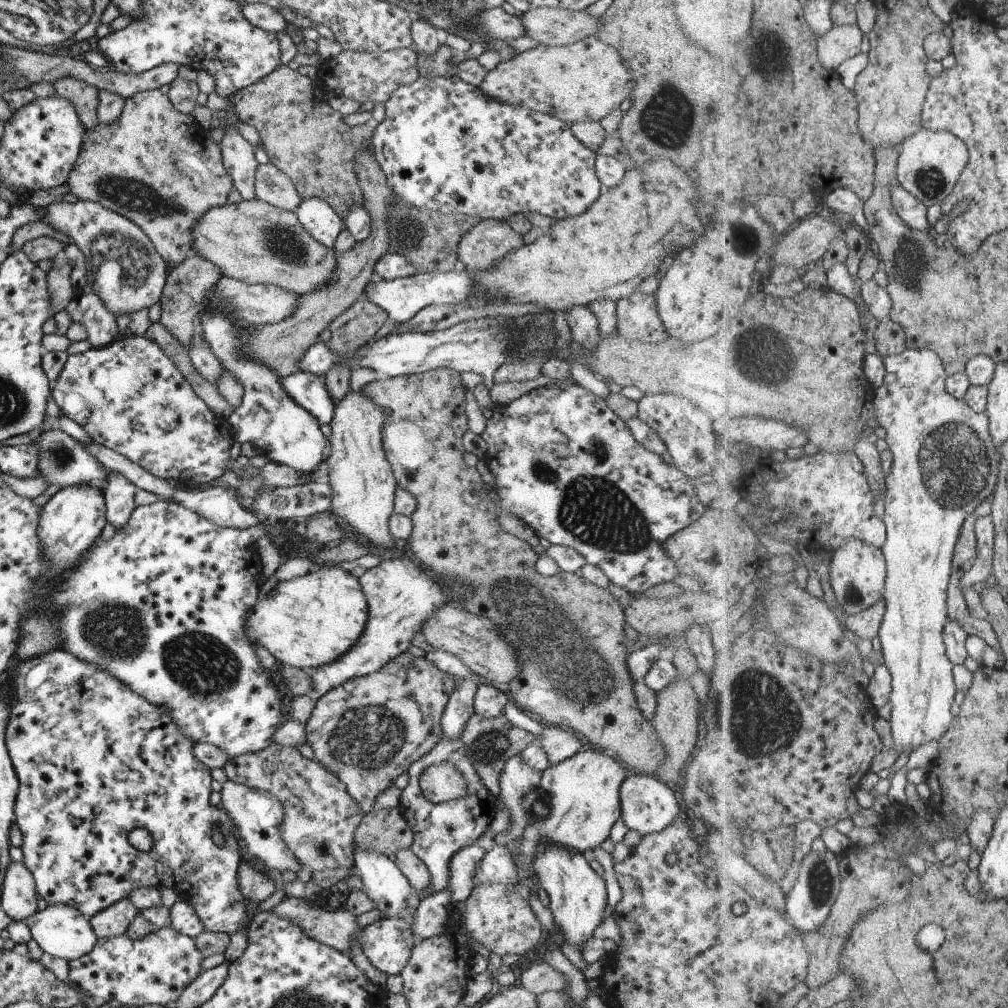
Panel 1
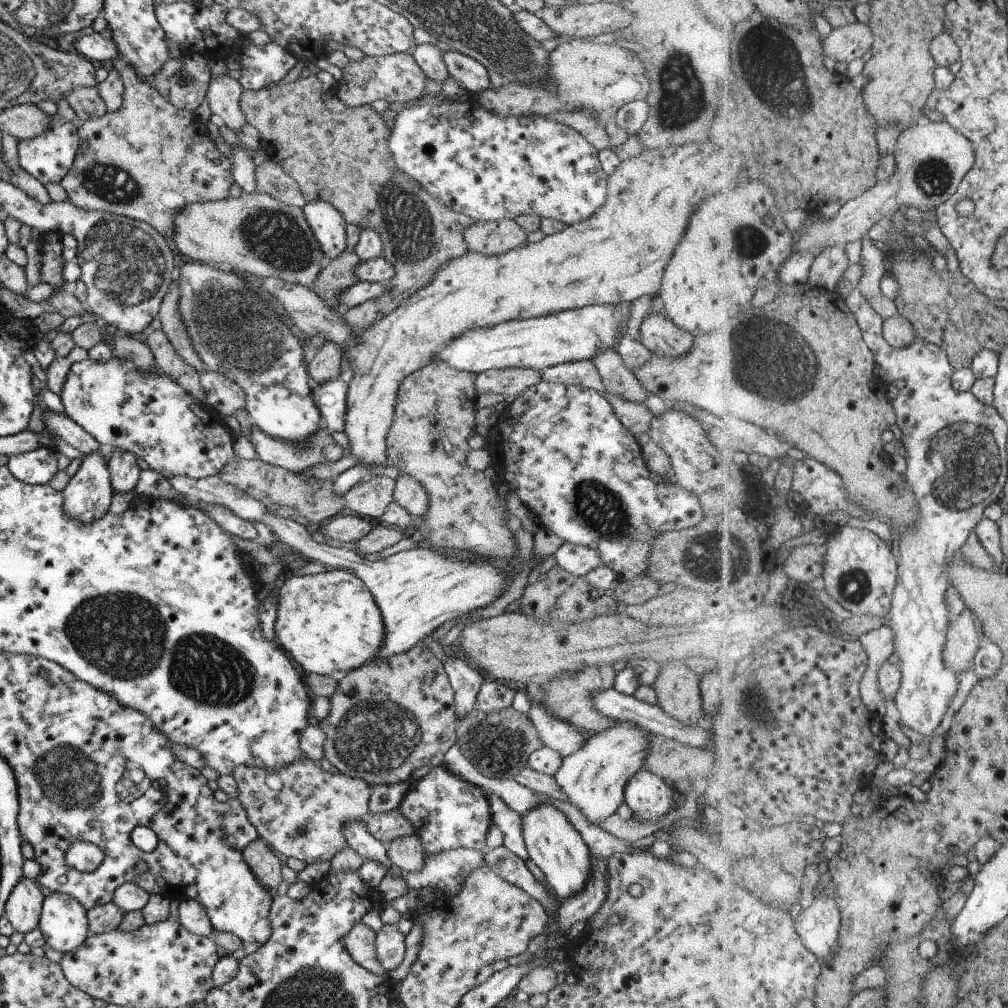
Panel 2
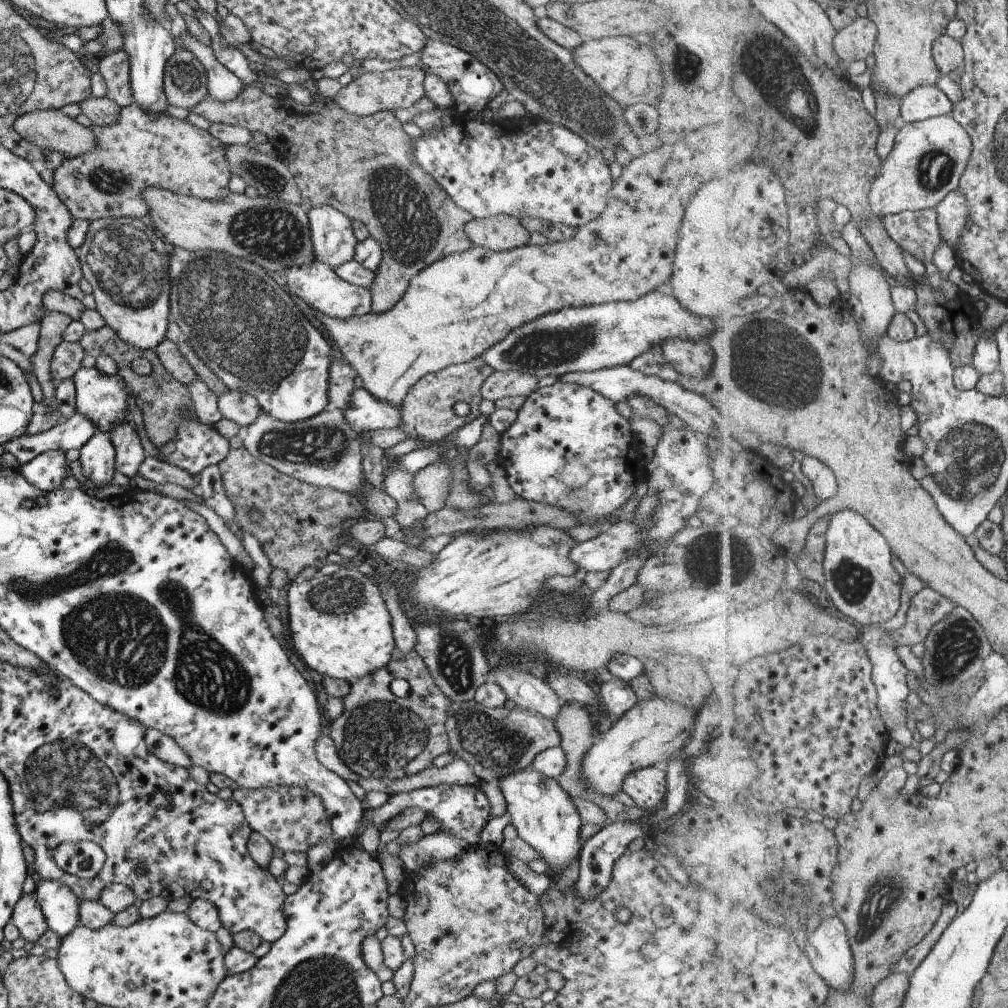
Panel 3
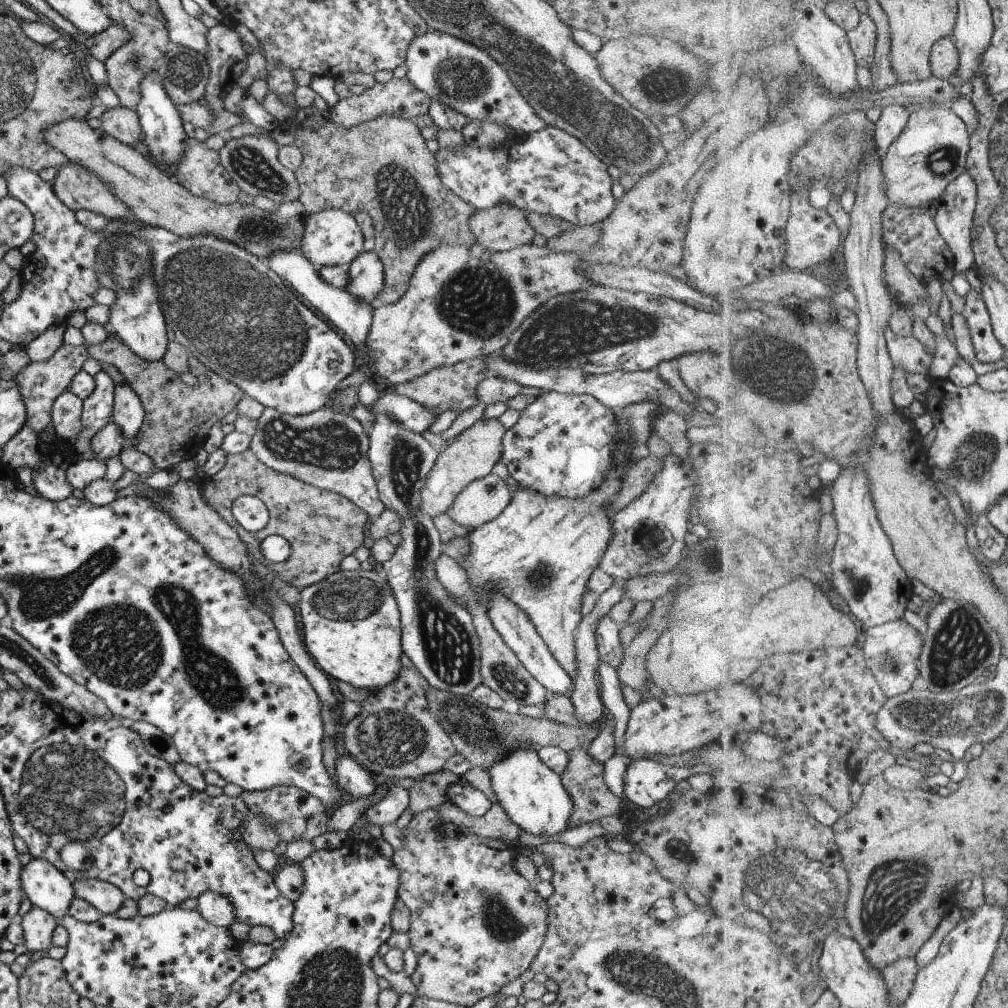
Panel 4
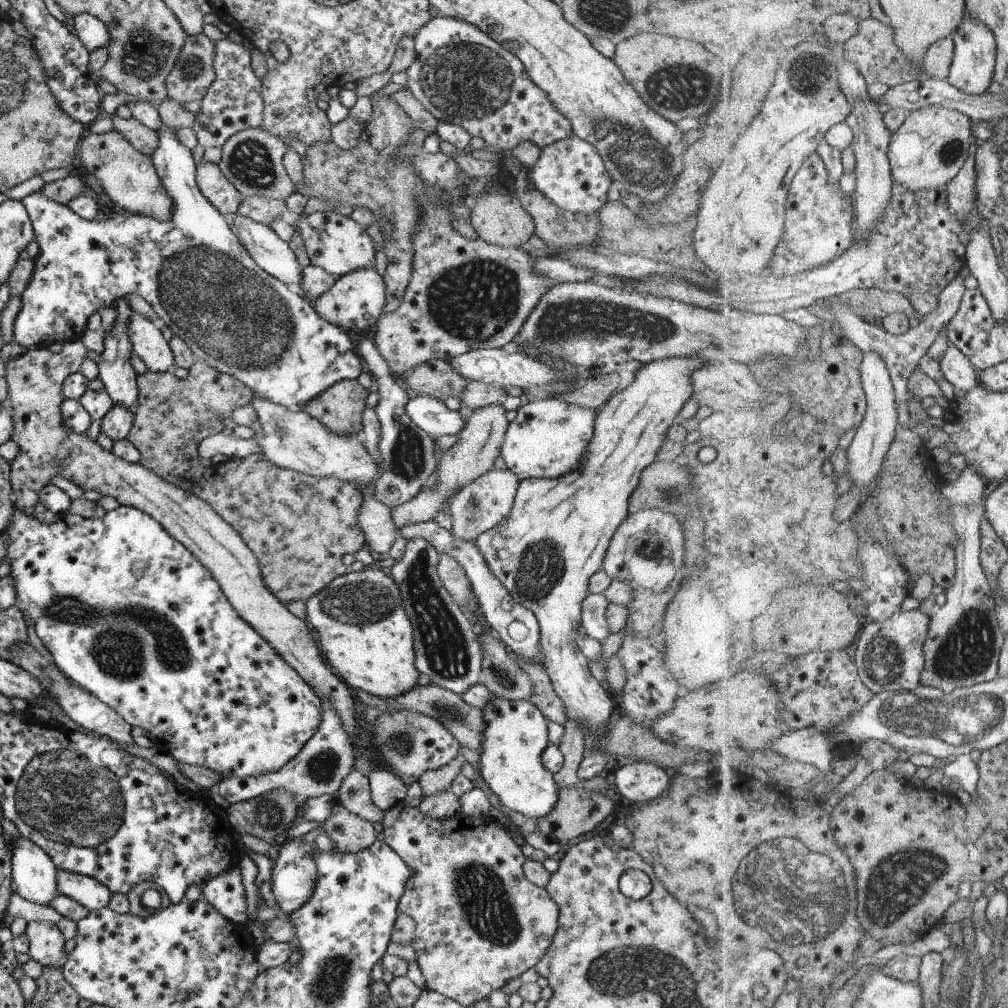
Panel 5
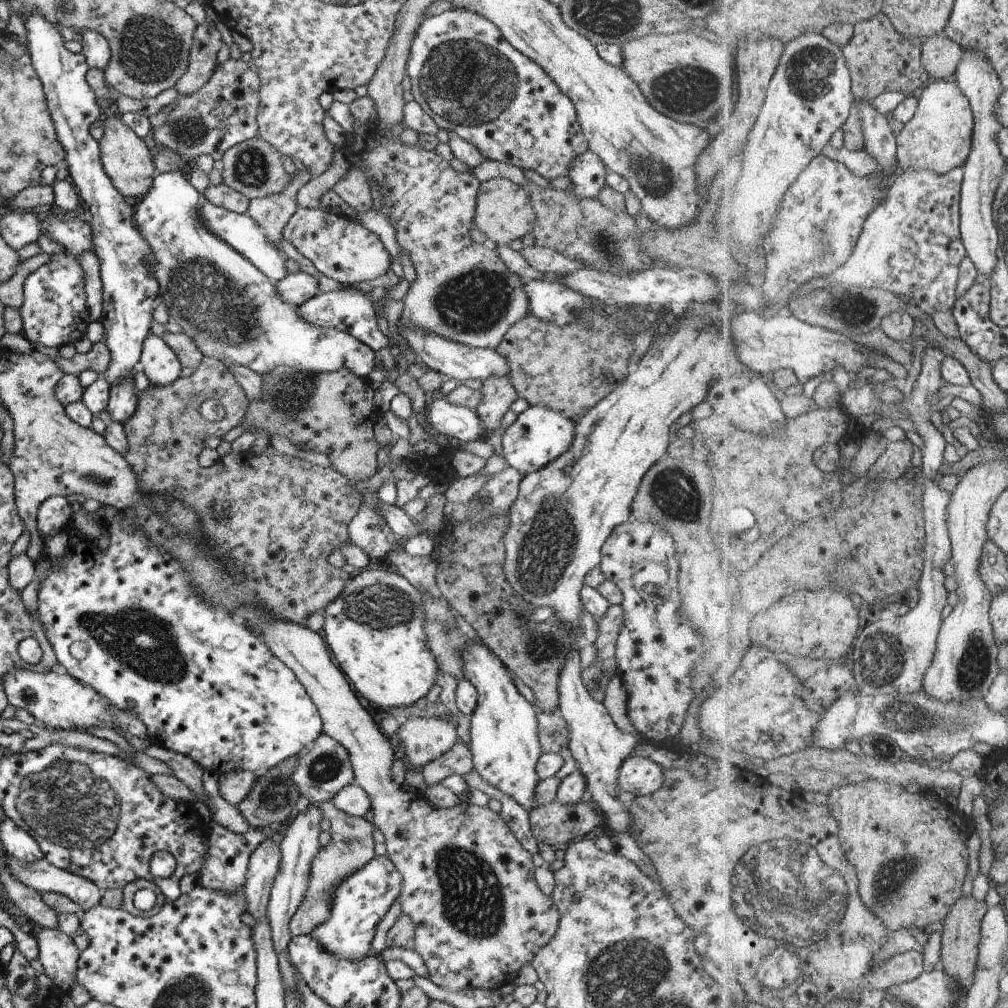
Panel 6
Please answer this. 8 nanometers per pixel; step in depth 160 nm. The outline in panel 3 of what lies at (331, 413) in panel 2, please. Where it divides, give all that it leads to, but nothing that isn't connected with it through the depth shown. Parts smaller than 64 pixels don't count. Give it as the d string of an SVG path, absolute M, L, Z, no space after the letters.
M354 388L350 404L341 414L345 422L359 434L377 428L397 428L402 424L399 407L379 400L365 389L359 388Z

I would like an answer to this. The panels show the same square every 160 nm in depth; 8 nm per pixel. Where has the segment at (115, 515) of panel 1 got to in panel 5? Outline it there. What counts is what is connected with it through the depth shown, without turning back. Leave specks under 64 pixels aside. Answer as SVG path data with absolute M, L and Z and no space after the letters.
M123 297L116 298L111 306L115 308L115 319L113 326L107 333L101 333L103 350L96 362L98 368L98 379L103 383L106 393L115 405L119 405L133 411L137 396L136 373L129 365L129 356L132 355L132 344L128 339L128 322L132 314L131 307Z

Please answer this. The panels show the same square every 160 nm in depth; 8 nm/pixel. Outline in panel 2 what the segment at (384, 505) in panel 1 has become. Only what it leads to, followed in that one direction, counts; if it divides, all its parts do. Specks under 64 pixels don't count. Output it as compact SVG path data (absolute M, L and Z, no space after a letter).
M691 142L691 144L683 144L679 147L667 147L663 149L644 149L639 155L633 156L632 158L627 158L620 162L618 169L608 176L606 179L606 196L605 201L587 220L582 222L577 222L574 224L569 224L563 230L552 234L551 236L545 236L543 240L539 242L524 243L520 248L515 248L510 252L505 252L504 254L497 256L483 256L477 254L477 252L469 252L459 258L453 258L449 260L447 264L441 264L437 270L435 270L435 278L425 284L423 288L419 288L417 292L414 292L408 299L401 302L400 306L397 306L392 312L389 312L381 320L375 322L372 327L367 328L367 330L361 332L360 336L351 336L351 331L349 326L345 324L343 320L342 310L333 310L329 308L319 296L317 296L309 287L303 287L300 285L285 283L279 288L275 288L275 278L266 277L265 282L263 282L263 291L267 294L273 294L271 296L284 309L284 317L287 319L289 324L294 324L299 326L299 329L303 334L307 336L323 336L324 341L335 342L340 350L347 352L345 357L348 360L348 367L353 371L353 377L350 382L347 382L347 394L345 394L345 420L343 420L343 434L347 437L348 449L352 457L358 459L357 465L369 465L369 464L380 464L383 465L387 462L385 454L385 436L391 427L391 422L393 421L393 406L395 406L395 396L397 396L397 386L401 384L401 380L411 374L413 370L425 366L425 364L430 364L435 358L435 352L439 352L445 344L449 344L449 340L453 340L455 336L459 336L461 332L465 330L471 330L471 328L489 328L489 326L495 326L495 324L501 324L505 320L524 320L527 318L544 316L547 314L552 314L555 312L565 311L568 309L579 309L589 305L605 306L605 304L621 304L621 303L631 303L636 298L640 296L651 296L651 294L656 294L661 283L661 276L663 276L663 270L666 263L669 261L670 255L674 252L677 247L679 240L683 236L683 230L686 230L687 222L689 222L689 216L693 212L693 208L697 206L699 200L703 200L705 196L713 194L715 190L721 190L721 188L735 188L735 180L741 172L741 166L743 166L743 154L741 152L735 152L733 148L731 150L723 150L723 148L717 148L715 144L711 142Z

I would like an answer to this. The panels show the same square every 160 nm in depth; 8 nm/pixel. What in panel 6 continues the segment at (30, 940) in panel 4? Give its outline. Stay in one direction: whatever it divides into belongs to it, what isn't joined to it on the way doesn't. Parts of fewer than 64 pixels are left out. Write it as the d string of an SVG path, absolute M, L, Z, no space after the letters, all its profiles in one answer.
M41 929L36 934L36 943L38 948L37 959L43 966L45 976L51 979L53 985L65 992L69 992L76 984L75 971L77 970L77 959L79 953L72 937L57 929Z

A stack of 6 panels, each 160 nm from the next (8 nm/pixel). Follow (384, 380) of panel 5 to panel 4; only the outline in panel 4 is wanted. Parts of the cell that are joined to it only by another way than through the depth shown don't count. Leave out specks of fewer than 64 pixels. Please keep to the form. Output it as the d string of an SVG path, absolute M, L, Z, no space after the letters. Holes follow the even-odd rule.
M297 248L290 251L281 249L271 252L266 260L266 265L292 286L292 290L297 292L297 296L301 296L305 300L305 304L313 306L317 314L321 314L321 318L325 318L331 326L335 326L337 330L341 330L343 336L347 336L347 340L355 346L355 353L364 354L365 339L371 324L372 309L371 305L366 305L357 301L344 288L338 289L329 286L325 281L318 277L317 268L312 265ZM376 414L374 415L374 423L372 424L372 429L368 433L368 451L367 458L370 462L370 467L372 468L372 475L376 482L376 487L378 490L378 497L383 504L384 508L392 510L400 515L402 519L402 527L397 533L400 536L399 544L392 549L391 557L382 564L381 574L386 579L389 588L391 589L392 595L394 596L394 601L396 602L396 607L399 611L400 620L400 647L402 648L403 654L409 658L413 666L416 668L418 673L428 682L428 686L434 689L439 689L442 691L450 692L454 695L469 695L470 692L476 687L482 684L480 677L480 656L478 653L478 638L476 632L474 631L471 617L469 613L463 608L463 606L458 605L449 597L449 593L445 590L444 586L438 581L434 571L434 562L441 556L441 544L437 529L434 527L431 517L423 515L418 509L418 502L420 501L420 490L422 489L426 474L431 470L434 460L439 454L438 449L427 443L419 433L414 433L405 429L402 429L395 419L392 419L389 415Z

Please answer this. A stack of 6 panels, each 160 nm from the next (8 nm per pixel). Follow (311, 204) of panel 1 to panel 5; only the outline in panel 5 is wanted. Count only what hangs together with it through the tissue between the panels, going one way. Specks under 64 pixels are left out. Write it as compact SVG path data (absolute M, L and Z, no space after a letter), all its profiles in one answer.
M313 212L298 217L293 228L303 241L310 264L321 268L335 280L353 271L373 268L373 254L377 246L365 230L349 217L334 212Z

